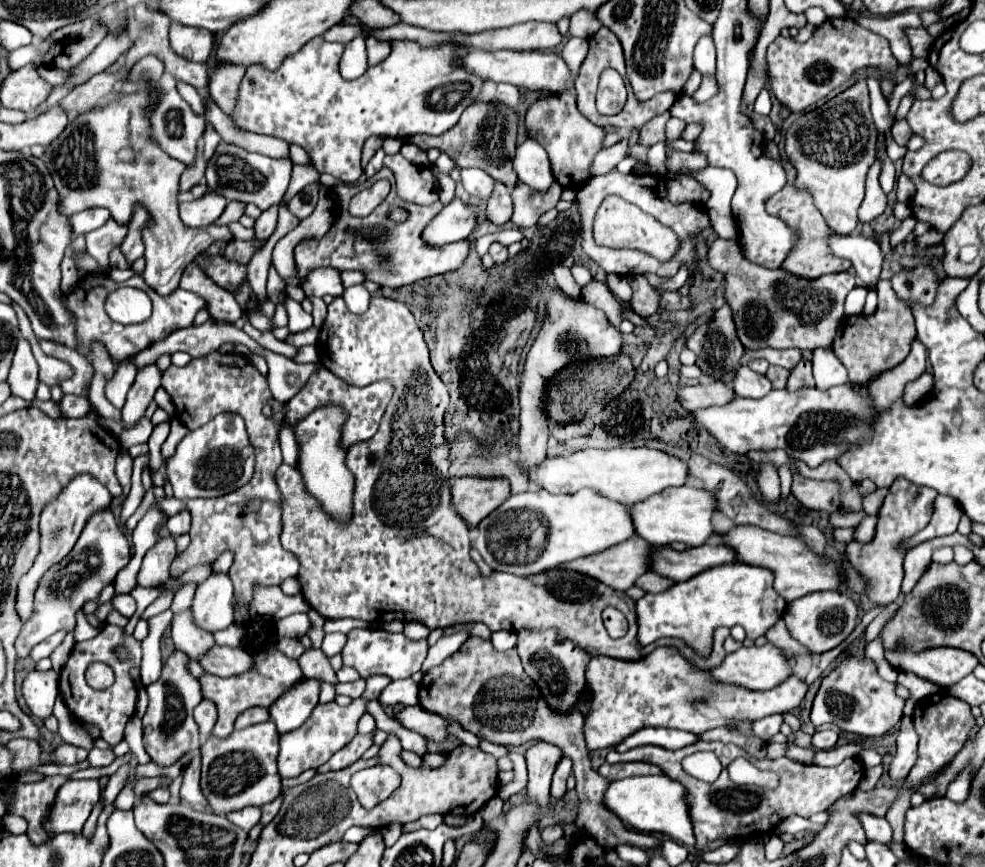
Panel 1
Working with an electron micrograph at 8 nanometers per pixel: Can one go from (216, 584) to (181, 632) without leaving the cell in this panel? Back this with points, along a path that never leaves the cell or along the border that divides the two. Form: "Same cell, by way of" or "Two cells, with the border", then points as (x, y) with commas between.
Two cells, with the border (191, 607), (194, 615), (194, 622), (200, 628), (203, 628), (204, 630), (207, 630), (208, 632), (212, 633)

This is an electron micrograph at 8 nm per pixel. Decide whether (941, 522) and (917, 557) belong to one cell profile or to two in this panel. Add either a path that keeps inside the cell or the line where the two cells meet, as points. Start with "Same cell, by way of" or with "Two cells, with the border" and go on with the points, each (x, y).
Two cells, with the border (905, 553), (908, 553), (912, 548), (915, 548), (918, 544), (921, 544), (926, 540), (934, 539), (940, 536), (946, 536)

